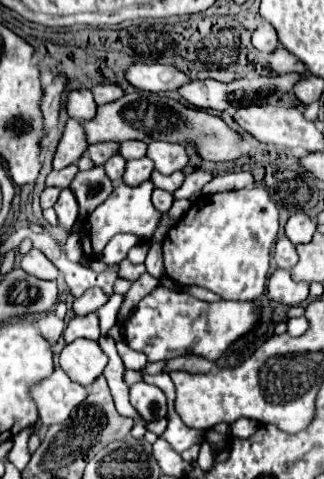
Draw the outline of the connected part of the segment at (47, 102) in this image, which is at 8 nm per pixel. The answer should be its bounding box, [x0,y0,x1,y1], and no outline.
[41,77,67,137]

